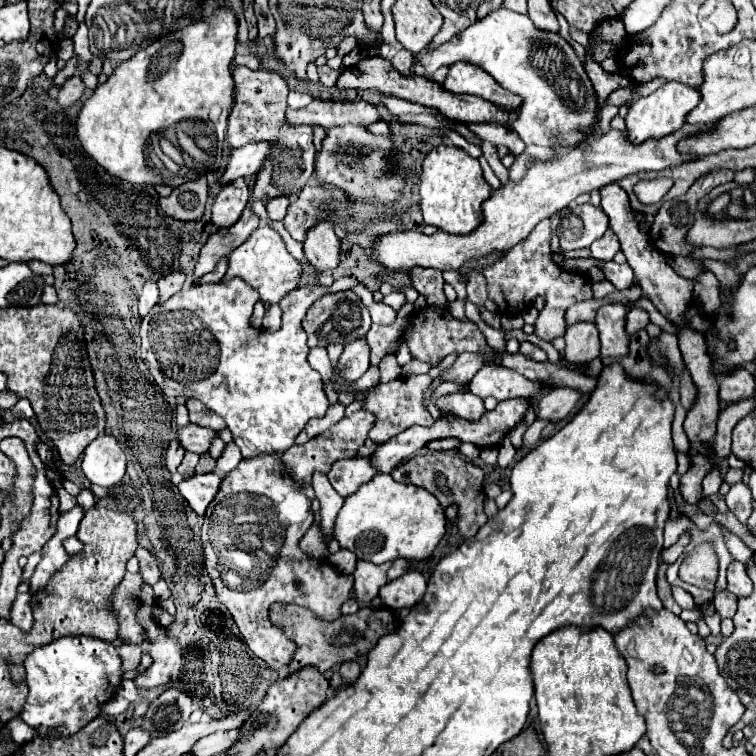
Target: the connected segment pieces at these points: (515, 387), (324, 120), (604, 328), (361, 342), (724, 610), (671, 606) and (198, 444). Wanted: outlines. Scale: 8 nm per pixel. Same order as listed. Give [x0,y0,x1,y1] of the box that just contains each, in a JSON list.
[[466,364,542,400],[286,98,380,128],[596,302,628,356],[338,338,370,382],[714,590,736,618],[656,560,682,616],[176,424,216,454]]

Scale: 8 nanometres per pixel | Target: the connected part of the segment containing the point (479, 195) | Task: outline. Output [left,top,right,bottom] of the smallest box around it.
[420,144,490,234]

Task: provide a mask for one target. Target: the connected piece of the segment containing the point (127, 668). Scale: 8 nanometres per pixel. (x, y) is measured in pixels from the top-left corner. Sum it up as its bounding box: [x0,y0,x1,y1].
[118,646,140,672]

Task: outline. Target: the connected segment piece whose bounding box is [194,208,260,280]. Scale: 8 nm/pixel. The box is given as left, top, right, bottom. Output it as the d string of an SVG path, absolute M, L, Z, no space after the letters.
M246 208L242 212L240 220L236 224L232 224L232 228L222 228L222 230L214 232L200 252L200 258L198 258L196 270L194 270L194 280L206 272L212 272L220 258L224 258L232 250L236 250L258 228L258 222L260 222L258 216Z

